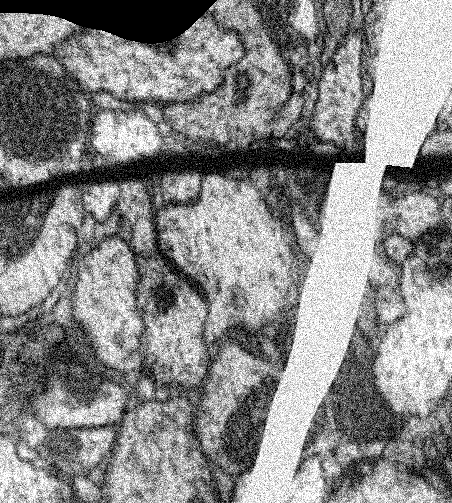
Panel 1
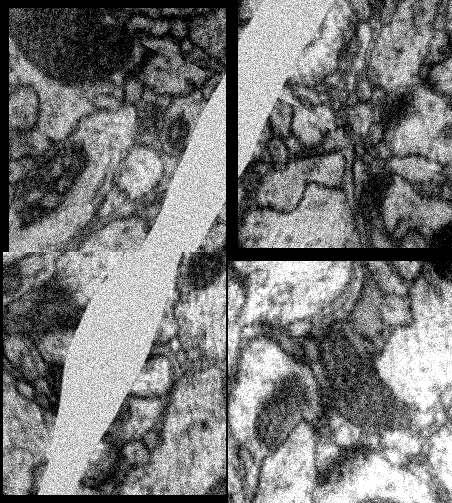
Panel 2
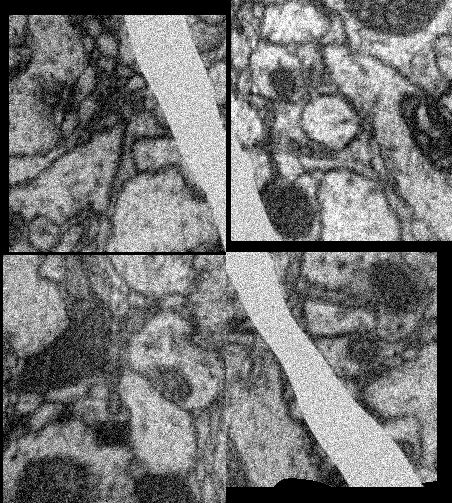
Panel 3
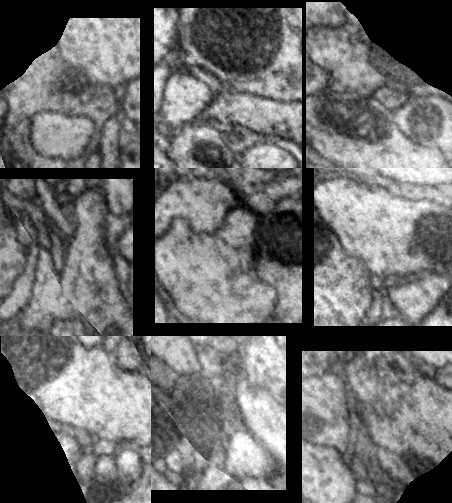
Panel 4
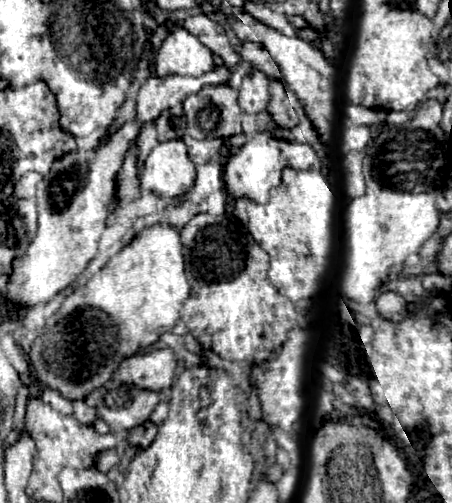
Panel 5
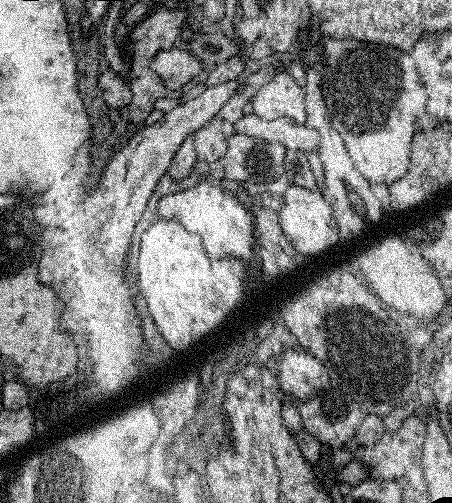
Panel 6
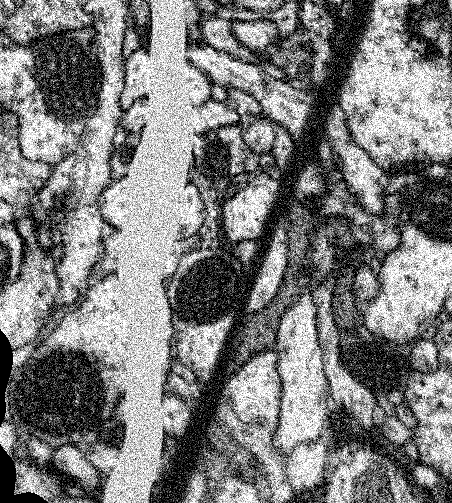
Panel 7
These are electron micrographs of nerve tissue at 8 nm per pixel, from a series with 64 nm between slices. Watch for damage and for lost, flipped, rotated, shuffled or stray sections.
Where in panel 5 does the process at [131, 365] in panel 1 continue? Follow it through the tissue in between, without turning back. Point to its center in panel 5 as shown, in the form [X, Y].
[121, 313]

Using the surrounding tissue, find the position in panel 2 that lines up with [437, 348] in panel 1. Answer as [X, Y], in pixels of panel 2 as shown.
[441, 354]

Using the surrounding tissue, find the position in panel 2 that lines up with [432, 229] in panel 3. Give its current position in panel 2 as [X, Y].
[19, 260]

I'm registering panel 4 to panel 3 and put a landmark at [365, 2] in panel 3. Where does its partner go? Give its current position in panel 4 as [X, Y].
[220, 54]

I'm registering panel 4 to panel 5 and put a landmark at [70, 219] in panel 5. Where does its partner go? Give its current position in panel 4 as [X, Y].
[375, 148]

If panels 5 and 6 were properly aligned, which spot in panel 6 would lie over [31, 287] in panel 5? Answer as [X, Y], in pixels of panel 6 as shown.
[407, 289]

